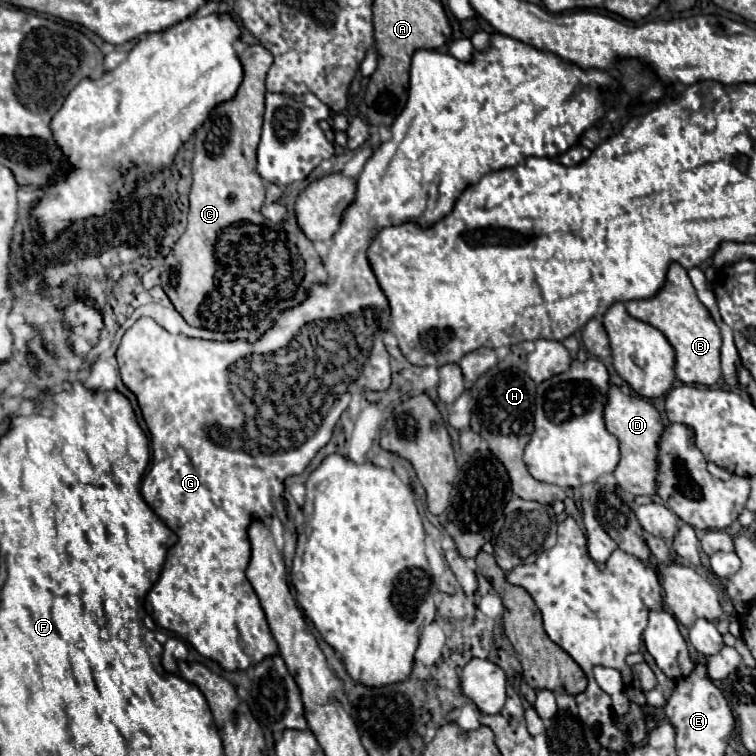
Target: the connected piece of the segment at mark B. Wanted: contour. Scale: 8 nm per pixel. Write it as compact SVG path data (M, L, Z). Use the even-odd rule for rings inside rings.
M671 264L667 272L665 286L655 294L653 298L647 300L631 300L625 304L627 312L657 330L661 330L671 346L675 348L675 374L683 384L703 384L703 386L713 386L721 378L721 332L717 324L711 320L711 314L703 304L699 302L695 288L687 276L687 270L679 264Z

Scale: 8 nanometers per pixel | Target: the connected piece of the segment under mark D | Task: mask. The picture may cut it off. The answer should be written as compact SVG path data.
M611 386L607 392L607 408L605 408L605 424L607 430L617 436L621 446L621 460L615 470L615 478L619 486L631 494L645 494L655 496L657 494L657 476L659 476L659 436L663 434L665 426L661 422L659 412L651 406L649 400L627 396L617 386Z

